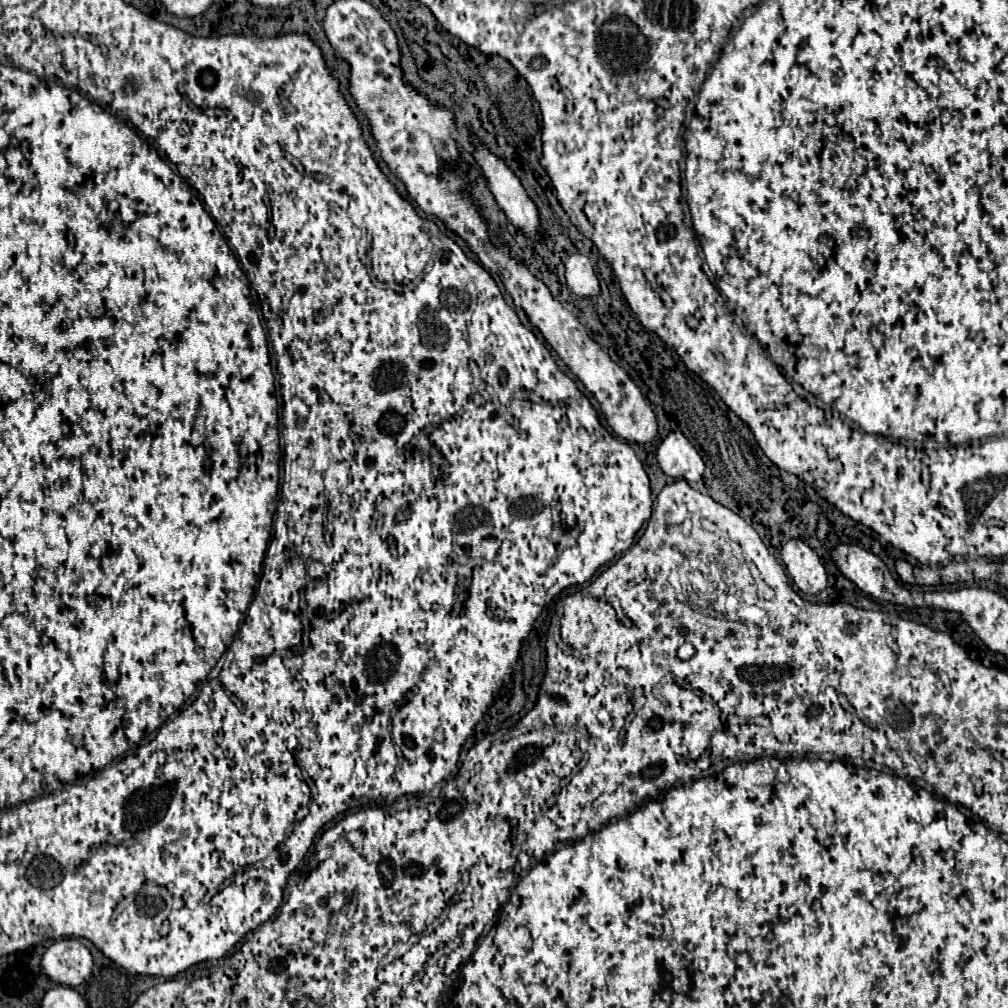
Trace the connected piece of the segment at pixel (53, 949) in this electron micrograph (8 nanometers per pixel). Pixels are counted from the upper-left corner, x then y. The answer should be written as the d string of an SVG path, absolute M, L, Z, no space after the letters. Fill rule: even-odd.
M60 939L46 949L40 971L58 985L78 987L92 975L92 955L78 939Z

